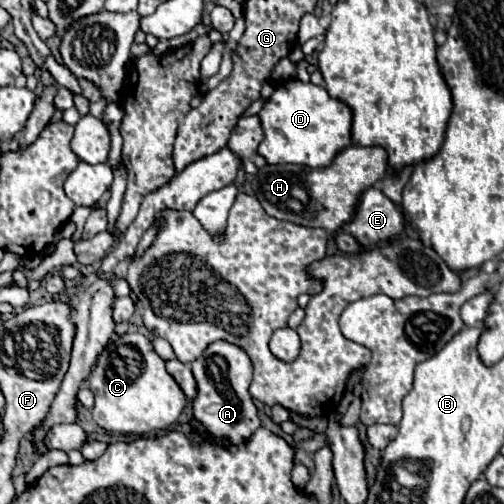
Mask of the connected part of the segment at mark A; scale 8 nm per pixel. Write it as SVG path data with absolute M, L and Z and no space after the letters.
M218 340L212 342L202 352L202 356L192 362L192 372L198 382L198 396L192 404L196 420L200 420L216 438L228 438L232 444L246 442L254 434L254 430L260 428L256 406L252 402L252 396L248 394L248 386L252 380L250 356L240 346Z

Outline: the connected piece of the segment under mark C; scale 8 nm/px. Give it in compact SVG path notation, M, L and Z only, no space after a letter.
M140 332L112 336L90 374L90 390L96 398L92 416L98 426L116 434L146 434L168 428L188 404L182 388L166 372L164 360L154 352L152 340Z

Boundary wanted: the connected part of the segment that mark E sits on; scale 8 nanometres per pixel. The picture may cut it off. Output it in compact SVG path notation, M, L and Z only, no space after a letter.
M368 188L360 198L354 220L348 222L344 230L356 236L364 248L372 248L402 234L404 226L406 218L402 208L396 206L378 188Z

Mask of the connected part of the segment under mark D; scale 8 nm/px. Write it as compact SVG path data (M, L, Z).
M288 80L276 86L272 98L260 110L260 120L264 128L264 140L258 146L258 154L268 160L268 164L296 164L307 168L322 168L329 166L334 160L334 152L338 148L348 148L352 144L352 110L346 102L332 98L326 88L304 84L300 80Z

